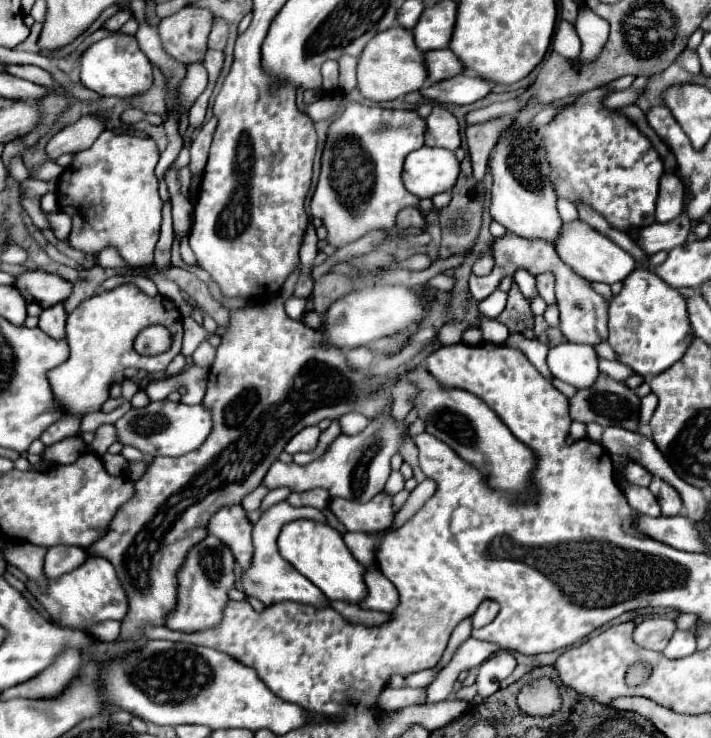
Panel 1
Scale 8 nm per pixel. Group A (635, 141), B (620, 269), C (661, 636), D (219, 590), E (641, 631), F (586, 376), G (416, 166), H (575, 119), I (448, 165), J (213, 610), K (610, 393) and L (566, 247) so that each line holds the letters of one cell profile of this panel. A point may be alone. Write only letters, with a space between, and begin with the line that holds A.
A H
B L
C E
D J
F
G I
K

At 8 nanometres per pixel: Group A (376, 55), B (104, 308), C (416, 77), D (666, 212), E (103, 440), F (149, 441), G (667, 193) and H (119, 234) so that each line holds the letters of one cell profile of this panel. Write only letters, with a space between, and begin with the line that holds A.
A C
B
D G
E
F
H

